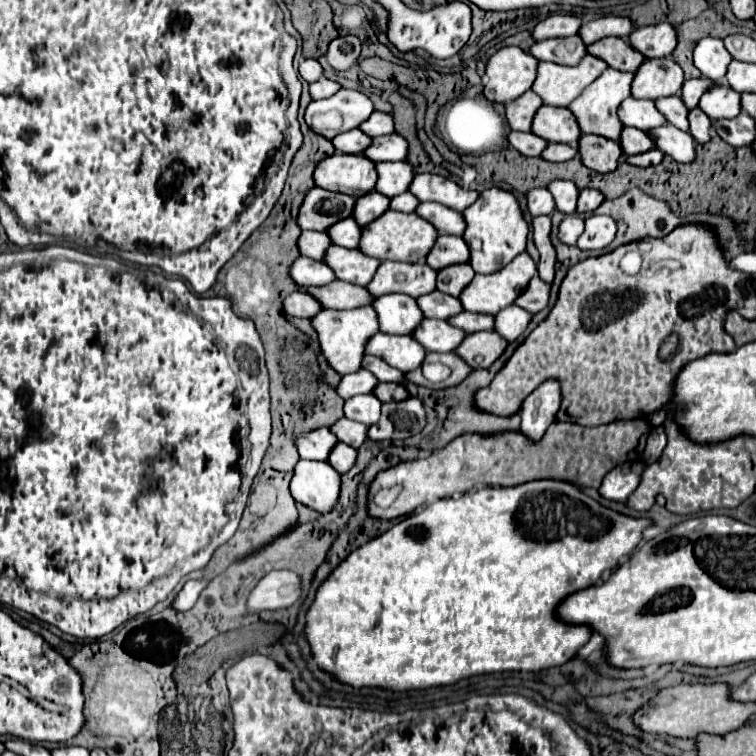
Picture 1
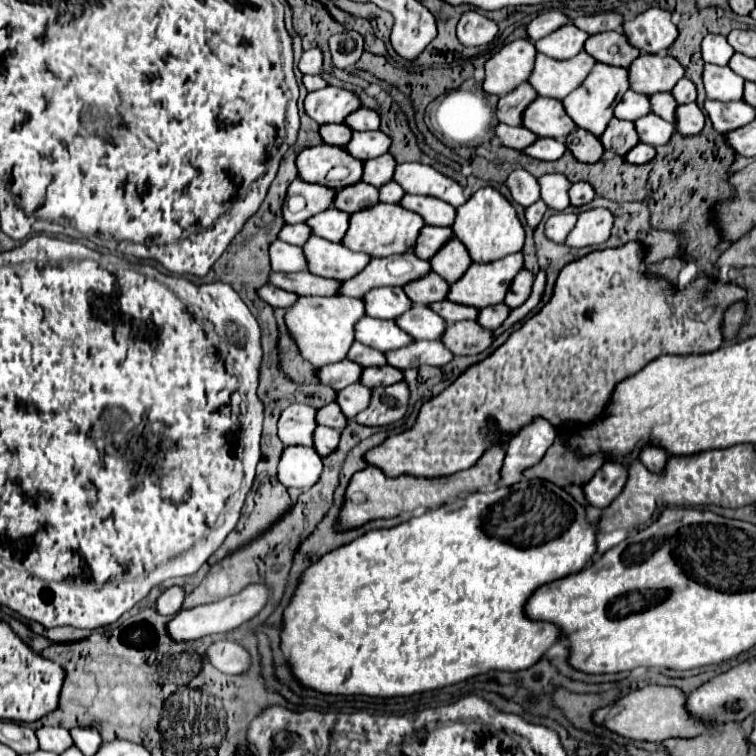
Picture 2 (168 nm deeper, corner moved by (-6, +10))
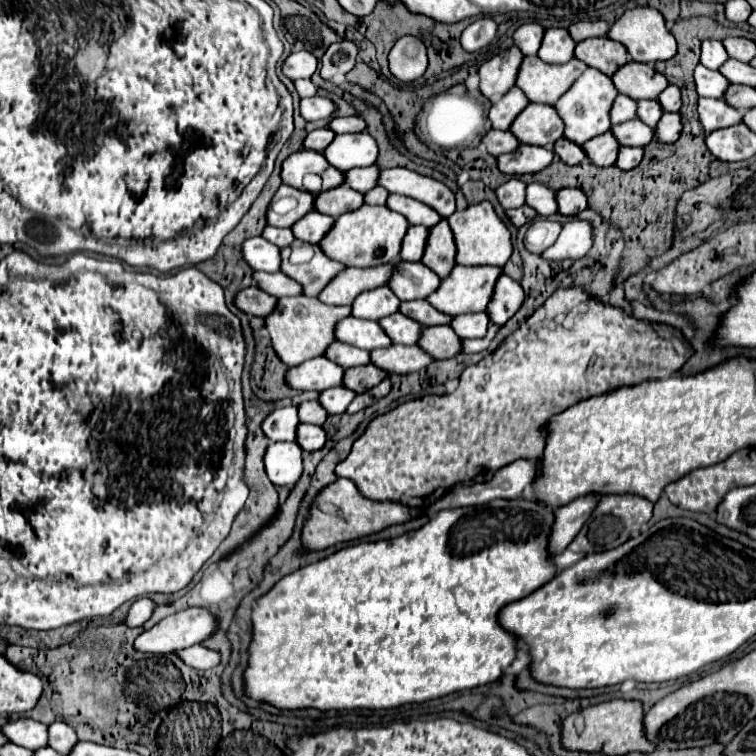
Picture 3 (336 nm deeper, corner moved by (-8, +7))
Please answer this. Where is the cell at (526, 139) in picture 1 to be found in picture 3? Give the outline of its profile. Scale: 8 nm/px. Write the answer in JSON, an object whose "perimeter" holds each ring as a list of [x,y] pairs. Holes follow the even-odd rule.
{"perimeter":[[[495,129],[487,131],[487,135],[483,137],[483,143],[493,157],[499,157],[503,153],[511,153],[511,151],[515,151],[515,147],[521,145],[519,139],[511,131],[495,131]]]}

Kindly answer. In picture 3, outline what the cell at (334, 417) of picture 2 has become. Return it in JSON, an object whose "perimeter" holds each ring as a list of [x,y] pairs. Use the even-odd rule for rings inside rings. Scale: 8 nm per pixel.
{"perimeter":[[[303,401],[299,405],[299,419],[301,423],[311,423],[311,425],[323,425],[327,421],[327,411],[319,401]]]}

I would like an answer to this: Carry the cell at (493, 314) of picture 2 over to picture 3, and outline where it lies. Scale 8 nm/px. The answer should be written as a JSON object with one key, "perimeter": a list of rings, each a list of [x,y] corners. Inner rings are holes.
{"perimeter":[[[485,311],[481,313],[471,313],[471,315],[457,315],[451,321],[451,327],[461,339],[475,339],[475,337],[485,337],[487,329],[491,325],[491,319]]]}

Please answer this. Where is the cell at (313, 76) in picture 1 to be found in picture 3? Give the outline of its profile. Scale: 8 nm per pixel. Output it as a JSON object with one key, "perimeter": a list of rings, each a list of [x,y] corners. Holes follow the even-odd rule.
{"perimeter":[[[297,51],[291,53],[285,63],[283,63],[283,73],[291,77],[293,81],[297,79],[309,79],[317,71],[317,59],[309,51]]]}

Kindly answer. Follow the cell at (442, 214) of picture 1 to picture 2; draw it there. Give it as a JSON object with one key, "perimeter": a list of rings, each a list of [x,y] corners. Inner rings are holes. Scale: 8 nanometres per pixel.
{"perimeter":[[[405,194],[401,198],[399,206],[407,208],[411,212],[417,212],[425,220],[425,224],[431,224],[431,226],[453,226],[455,208],[451,204],[445,204],[443,200]]]}

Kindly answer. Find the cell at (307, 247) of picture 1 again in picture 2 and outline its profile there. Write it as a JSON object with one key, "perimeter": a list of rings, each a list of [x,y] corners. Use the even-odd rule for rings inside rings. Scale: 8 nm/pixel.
{"perimeter":[[[285,224],[285,228],[279,230],[277,238],[287,244],[301,246],[309,238],[309,226],[307,224]]]}

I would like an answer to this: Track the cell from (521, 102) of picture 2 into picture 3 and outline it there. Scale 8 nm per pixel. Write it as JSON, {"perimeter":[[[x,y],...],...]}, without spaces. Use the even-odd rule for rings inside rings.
{"perimeter":[[[513,87],[507,95],[503,95],[501,101],[497,101],[491,109],[489,109],[489,121],[493,125],[493,129],[509,129],[511,123],[517,119],[519,111],[523,111],[529,105],[527,95],[523,95],[523,91],[519,87]]]}

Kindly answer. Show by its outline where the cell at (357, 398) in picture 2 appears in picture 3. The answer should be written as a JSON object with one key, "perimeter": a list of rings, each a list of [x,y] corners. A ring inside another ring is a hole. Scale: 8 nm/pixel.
{"perimeter":[[[337,387],[337,389],[327,389],[321,393],[319,403],[331,413],[331,415],[341,415],[347,411],[349,403],[355,399],[355,391],[347,387]]]}

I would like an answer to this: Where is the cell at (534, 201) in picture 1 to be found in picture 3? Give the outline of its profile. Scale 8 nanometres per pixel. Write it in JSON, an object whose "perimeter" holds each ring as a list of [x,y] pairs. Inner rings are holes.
{"perimeter":[[[509,179],[507,183],[503,183],[503,185],[497,189],[499,203],[501,203],[505,209],[523,207],[523,205],[525,205],[525,189],[527,189],[527,185],[525,185],[521,179]]]}

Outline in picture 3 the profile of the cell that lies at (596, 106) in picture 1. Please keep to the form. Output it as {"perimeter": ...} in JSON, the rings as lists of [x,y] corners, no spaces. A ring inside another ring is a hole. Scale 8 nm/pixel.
{"perimeter":[[[585,69],[585,73],[575,81],[575,85],[563,95],[563,99],[559,99],[555,103],[557,113],[561,115],[561,119],[565,121],[565,137],[575,141],[577,145],[587,143],[589,139],[605,133],[611,129],[611,103],[613,99],[617,99],[619,91],[613,85],[613,79],[597,69]]]}

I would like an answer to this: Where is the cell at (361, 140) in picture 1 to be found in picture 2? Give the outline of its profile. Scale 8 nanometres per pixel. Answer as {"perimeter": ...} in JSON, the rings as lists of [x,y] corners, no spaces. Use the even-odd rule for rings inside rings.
{"perimeter":[[[325,124],[319,128],[319,134],[329,146],[345,146],[349,142],[351,130],[345,128],[345,124]]]}

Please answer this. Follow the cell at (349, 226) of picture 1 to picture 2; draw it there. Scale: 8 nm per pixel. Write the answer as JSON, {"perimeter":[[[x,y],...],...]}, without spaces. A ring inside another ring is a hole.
{"perimeter":[[[331,206],[319,216],[311,216],[305,224],[311,228],[315,236],[321,236],[329,242],[341,242],[341,238],[349,228],[349,214]]]}

